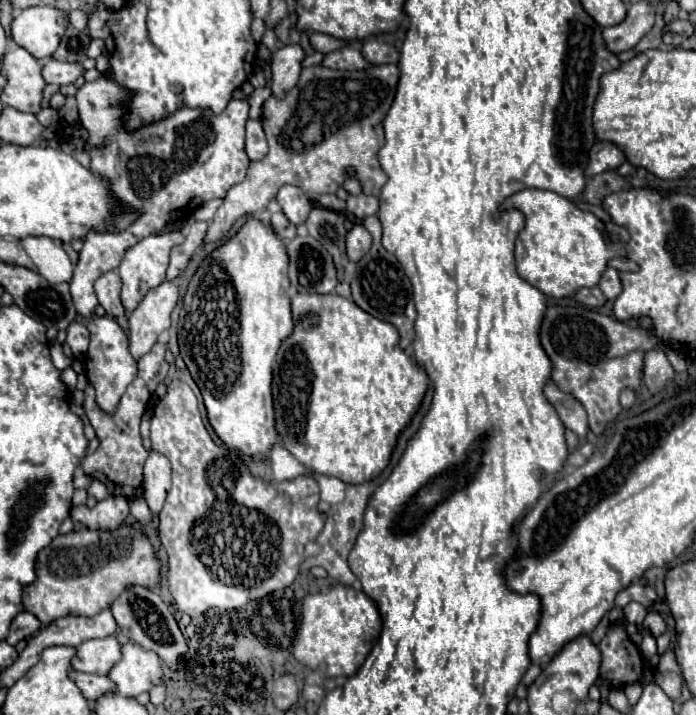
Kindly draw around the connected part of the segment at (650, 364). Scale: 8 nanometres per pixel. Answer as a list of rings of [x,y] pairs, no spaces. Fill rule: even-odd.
[[[648,350],[644,354],[644,384],[652,394],[656,394],[672,376],[674,368],[662,350]]]

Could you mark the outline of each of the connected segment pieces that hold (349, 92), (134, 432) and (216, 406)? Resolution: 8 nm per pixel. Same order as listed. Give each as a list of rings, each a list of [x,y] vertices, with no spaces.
[[[396,64],[354,72],[310,66],[302,70],[298,86],[284,100],[270,96],[262,114],[270,152],[262,160],[250,162],[246,178],[226,192],[224,204],[218,208],[204,240],[222,240],[240,216],[264,212],[282,184],[296,184],[314,194],[334,194],[348,180],[348,170],[354,170],[362,192],[378,196],[386,182],[378,162],[378,150],[384,146],[382,122],[392,106],[398,76]]]
[[[156,342],[152,346],[152,350],[138,360],[138,374],[128,384],[128,388],[114,412],[104,412],[98,408],[92,384],[88,384],[88,388],[84,390],[84,394],[86,394],[84,410],[86,410],[90,424],[96,430],[96,436],[100,438],[100,446],[94,454],[90,454],[90,456],[86,456],[86,460],[82,460],[82,468],[88,476],[102,480],[112,494],[132,494],[132,496],[142,494],[142,482],[144,482],[142,468],[144,468],[144,460],[146,460],[148,452],[142,446],[140,418],[142,418],[146,404],[152,398],[158,382],[164,380],[168,374],[168,362],[164,360],[164,354],[166,354],[166,344]]]
[[[248,218],[228,242],[204,258],[202,266],[192,276],[182,302],[184,314],[178,326],[180,354],[202,392],[208,420],[226,446],[256,458],[266,458],[266,452],[278,444],[272,408],[272,362],[282,340],[292,332],[290,298],[286,294],[288,286],[288,254],[284,242],[268,222]]]

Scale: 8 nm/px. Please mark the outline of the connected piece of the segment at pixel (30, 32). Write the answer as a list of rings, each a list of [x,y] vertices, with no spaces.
[[[50,6],[22,10],[12,22],[12,40],[34,58],[52,56],[68,26],[68,14]]]

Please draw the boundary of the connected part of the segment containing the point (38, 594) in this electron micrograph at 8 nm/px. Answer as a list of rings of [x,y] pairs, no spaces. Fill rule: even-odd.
[[[124,524],[118,530],[76,530],[56,536],[36,558],[36,580],[24,586],[22,604],[42,624],[50,624],[64,616],[96,616],[106,610],[112,600],[128,586],[142,584],[152,588],[158,584],[160,564],[142,530]]]

